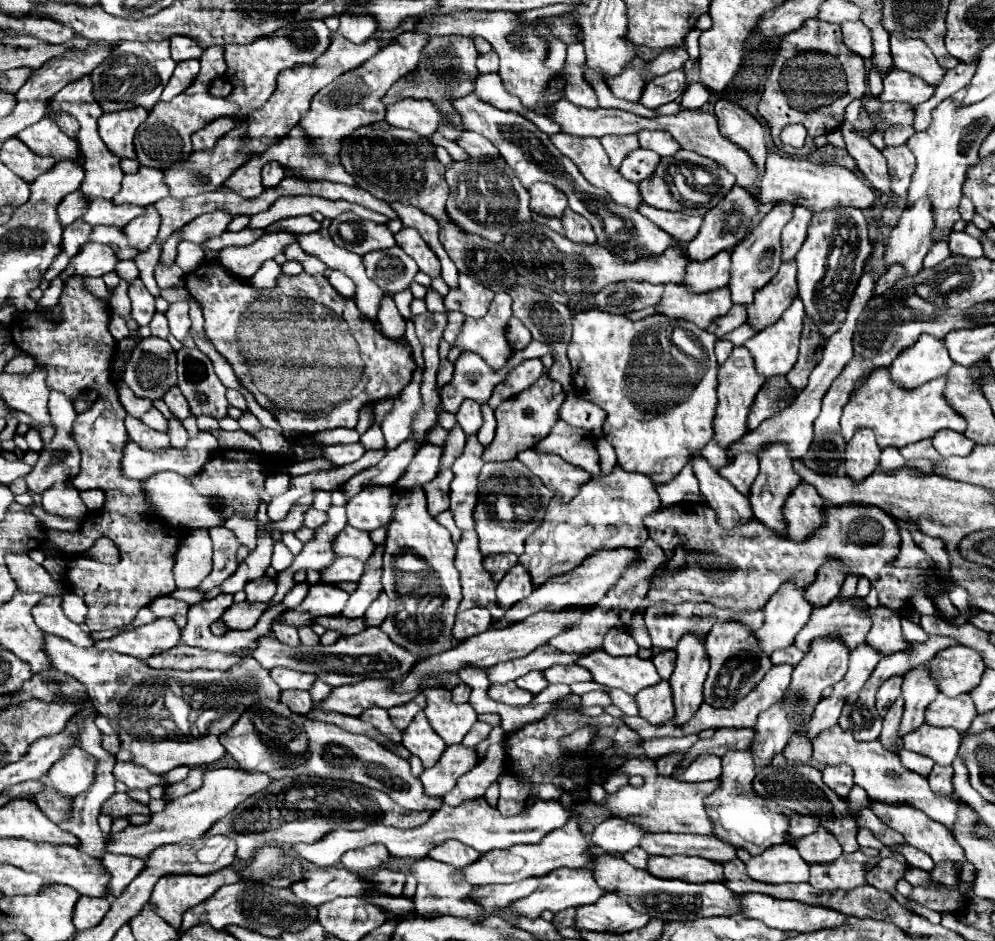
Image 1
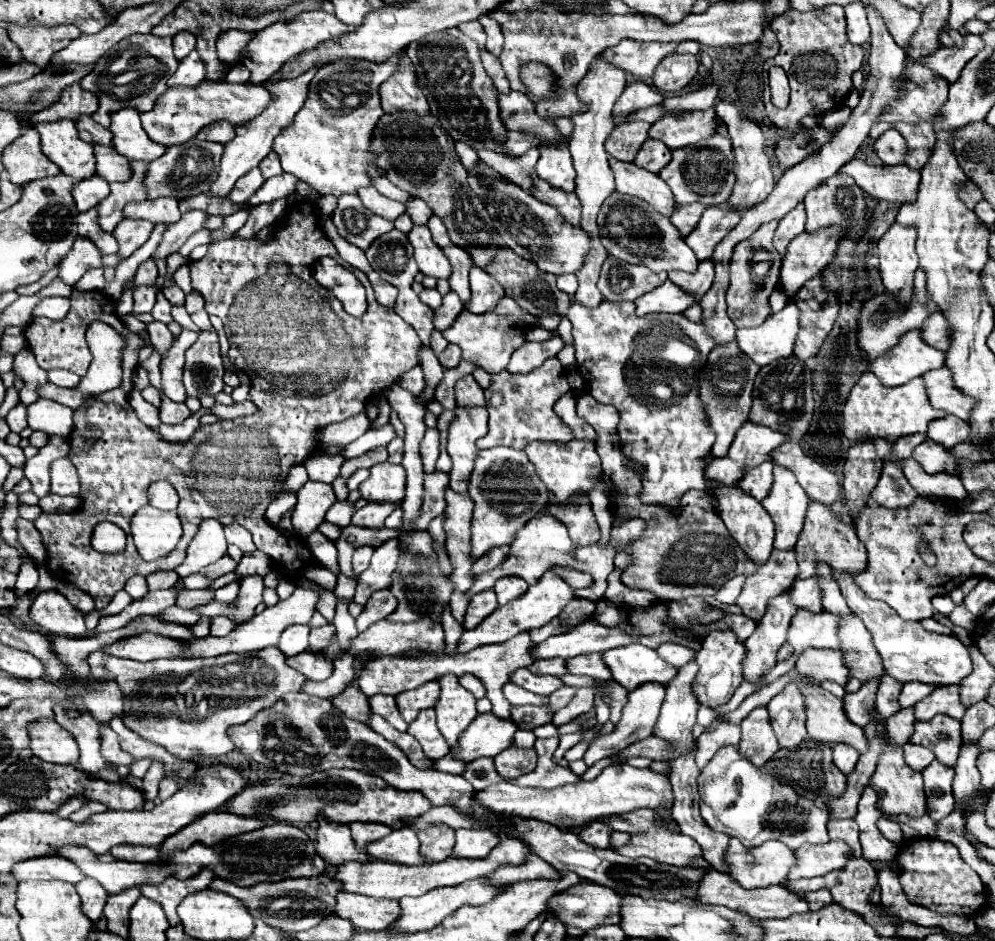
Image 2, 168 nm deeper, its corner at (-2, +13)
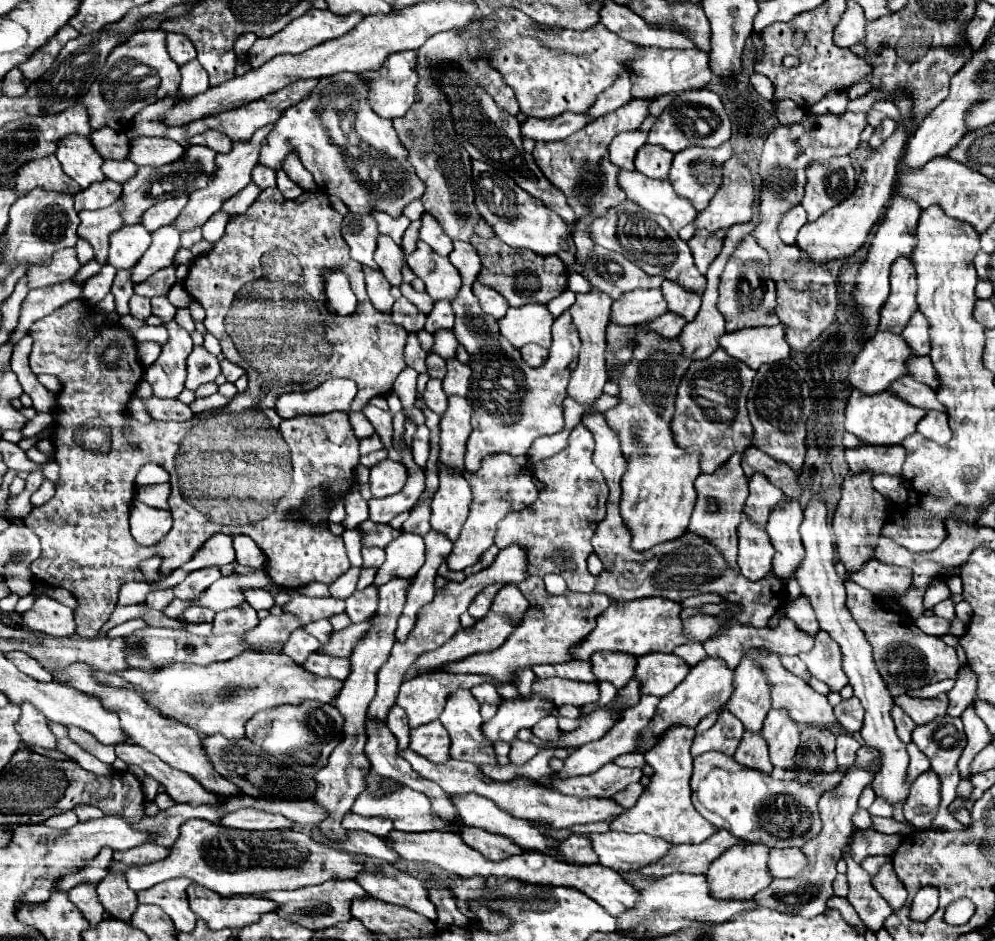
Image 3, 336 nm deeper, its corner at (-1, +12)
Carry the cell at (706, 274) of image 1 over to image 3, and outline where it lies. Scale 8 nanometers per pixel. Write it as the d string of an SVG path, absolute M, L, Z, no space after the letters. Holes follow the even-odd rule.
M664 280L662 284L662 296L666 296L666 304L668 304L668 312L682 316L686 322L694 320L696 312L700 310L700 296L682 288L676 282Z

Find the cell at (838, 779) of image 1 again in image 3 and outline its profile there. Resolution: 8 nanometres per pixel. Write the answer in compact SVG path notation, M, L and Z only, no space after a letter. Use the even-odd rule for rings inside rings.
M840 734L838 738L836 738L836 762L838 762L838 766L850 766L852 762L854 762L854 758L856 758L856 750L860 748L860 742L854 738L854 736L850 736L850 734Z

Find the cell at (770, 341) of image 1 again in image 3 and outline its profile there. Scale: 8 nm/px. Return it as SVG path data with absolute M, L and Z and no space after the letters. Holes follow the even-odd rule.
M784 326L770 328L744 328L732 334L724 334L718 340L732 358L758 370L762 364L774 364L790 354L790 346L784 340Z

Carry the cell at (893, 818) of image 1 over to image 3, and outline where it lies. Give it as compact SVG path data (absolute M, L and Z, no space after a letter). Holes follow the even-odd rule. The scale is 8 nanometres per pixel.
M818 494L812 496L808 506L804 508L804 520L800 526L800 534L802 534L802 544L806 548L806 558L796 572L796 580L800 584L802 596L806 596L810 600L810 604L816 612L820 628L826 630L842 648L844 672L850 678L854 696L862 702L862 706L866 710L864 726L860 730L862 738L868 746L878 748L882 752L882 766L880 766L880 772L872 780L872 788L874 788L876 796L882 796L886 802L896 804L896 802L904 800L904 778L906 778L906 770L908 770L906 744L896 736L894 722L890 716L890 708L894 706L894 700L872 660L872 648L870 648L864 632L858 628L858 624L854 624L850 610L846 608L846 590L844 590L844 582L842 582L844 578L838 576L836 564L834 564L836 550L834 550L834 536L828 526L828 520L826 520L826 502Z

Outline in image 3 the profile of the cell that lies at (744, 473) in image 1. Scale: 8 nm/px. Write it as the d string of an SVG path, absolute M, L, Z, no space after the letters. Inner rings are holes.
M754 474L750 478L750 494L746 498L746 504L744 504L744 514L748 518L752 518L754 522L758 522L760 526L766 526L766 520L770 516L770 512L780 504L780 502L786 502L786 494L778 488L774 488L766 476L762 474Z

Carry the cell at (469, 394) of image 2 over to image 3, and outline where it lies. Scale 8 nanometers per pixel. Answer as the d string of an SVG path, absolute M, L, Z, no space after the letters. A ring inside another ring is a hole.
M450 358L446 360L446 376L442 380L442 388L444 392L450 394L458 394L458 396L466 396L468 394L468 384L470 384L470 366Z

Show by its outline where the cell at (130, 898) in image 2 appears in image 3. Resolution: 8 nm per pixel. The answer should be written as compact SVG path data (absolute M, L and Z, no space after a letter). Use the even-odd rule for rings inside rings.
M110 872L102 882L96 884L96 892L102 906L110 912L112 918L128 922L138 908L136 892L128 888L126 878L122 874Z

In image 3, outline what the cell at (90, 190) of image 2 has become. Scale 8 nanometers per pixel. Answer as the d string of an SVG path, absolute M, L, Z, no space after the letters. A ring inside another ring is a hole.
M104 180L100 184L92 184L92 188L86 188L74 196L74 208L76 212L82 210L98 210L114 204L122 196L122 184L114 180Z

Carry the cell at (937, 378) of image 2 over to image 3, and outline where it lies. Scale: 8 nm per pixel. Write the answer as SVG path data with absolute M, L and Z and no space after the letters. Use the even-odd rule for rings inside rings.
M904 376L902 380L894 380L894 384L890 384L888 392L894 392L900 400L906 400L908 404L914 404L916 408L924 408L924 410L940 410L944 412L946 408L938 402L936 392L926 386L920 384L916 380L912 380L910 376Z

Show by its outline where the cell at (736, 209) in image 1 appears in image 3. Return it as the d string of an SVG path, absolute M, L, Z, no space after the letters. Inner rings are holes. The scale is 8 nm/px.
M698 230L696 236L692 240L688 240L698 272L706 274L708 266L714 262L714 258L718 256L718 252L722 248L724 236L726 236L726 230L712 232L712 234L710 232L704 232L704 230Z

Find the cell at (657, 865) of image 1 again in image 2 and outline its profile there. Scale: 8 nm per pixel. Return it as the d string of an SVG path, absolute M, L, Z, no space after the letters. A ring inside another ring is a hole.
M651 827L631 837L631 843L619 849L627 857L649 857L657 863L691 867L695 859L703 859L703 851L695 839L683 833L671 833L665 827Z

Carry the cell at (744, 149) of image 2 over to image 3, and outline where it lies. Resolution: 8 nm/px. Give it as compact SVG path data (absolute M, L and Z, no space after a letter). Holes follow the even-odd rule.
M734 156L724 164L722 186L708 208L698 212L694 224L698 224L698 230L704 228L708 232L716 232L720 228L748 222L752 218L752 202L756 202L752 174Z

